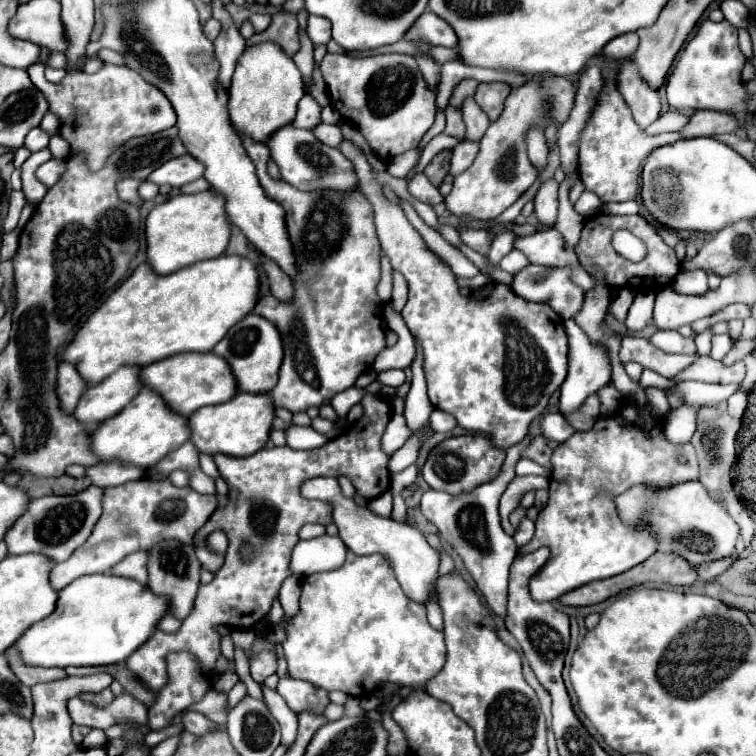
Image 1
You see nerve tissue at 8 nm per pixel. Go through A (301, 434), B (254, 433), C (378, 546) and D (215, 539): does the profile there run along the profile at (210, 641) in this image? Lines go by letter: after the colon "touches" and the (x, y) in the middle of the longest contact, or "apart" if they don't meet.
A: touches (306, 449)
B: touches (231, 456)
C: touches (318, 499)
D: touches (223, 533)

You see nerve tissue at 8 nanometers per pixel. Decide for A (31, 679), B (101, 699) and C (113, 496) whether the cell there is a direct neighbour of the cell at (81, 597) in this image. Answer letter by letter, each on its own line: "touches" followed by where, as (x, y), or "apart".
A: touches (38, 666)
B: apart
C: touches (82, 575)

